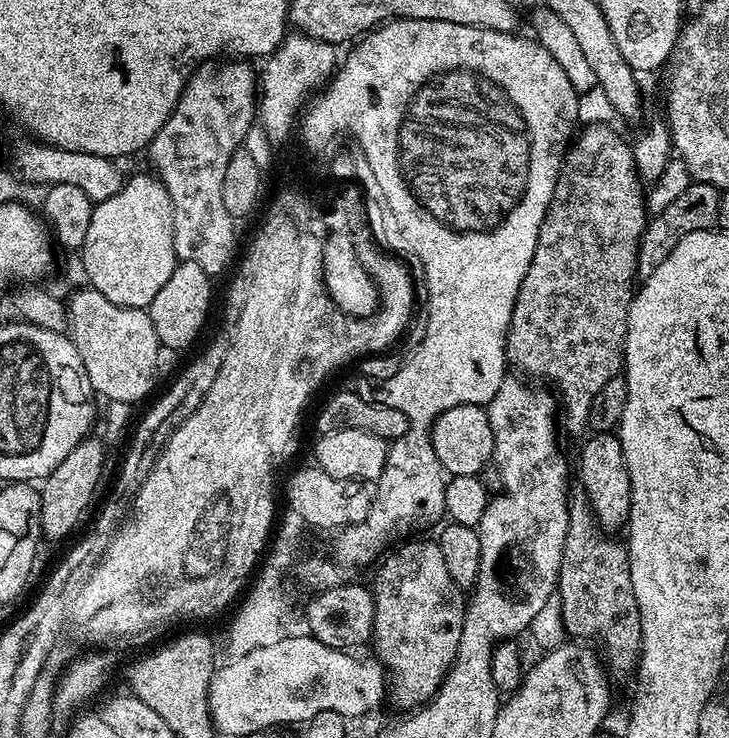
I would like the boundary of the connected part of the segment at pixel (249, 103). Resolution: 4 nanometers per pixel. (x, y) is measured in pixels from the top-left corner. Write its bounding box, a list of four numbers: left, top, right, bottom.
[146,58,258,278]

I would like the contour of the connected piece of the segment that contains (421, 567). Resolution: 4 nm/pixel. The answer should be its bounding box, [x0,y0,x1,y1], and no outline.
[370,539,466,710]

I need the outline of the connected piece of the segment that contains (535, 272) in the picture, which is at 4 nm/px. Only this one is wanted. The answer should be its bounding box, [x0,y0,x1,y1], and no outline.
[506,123,650,432]

